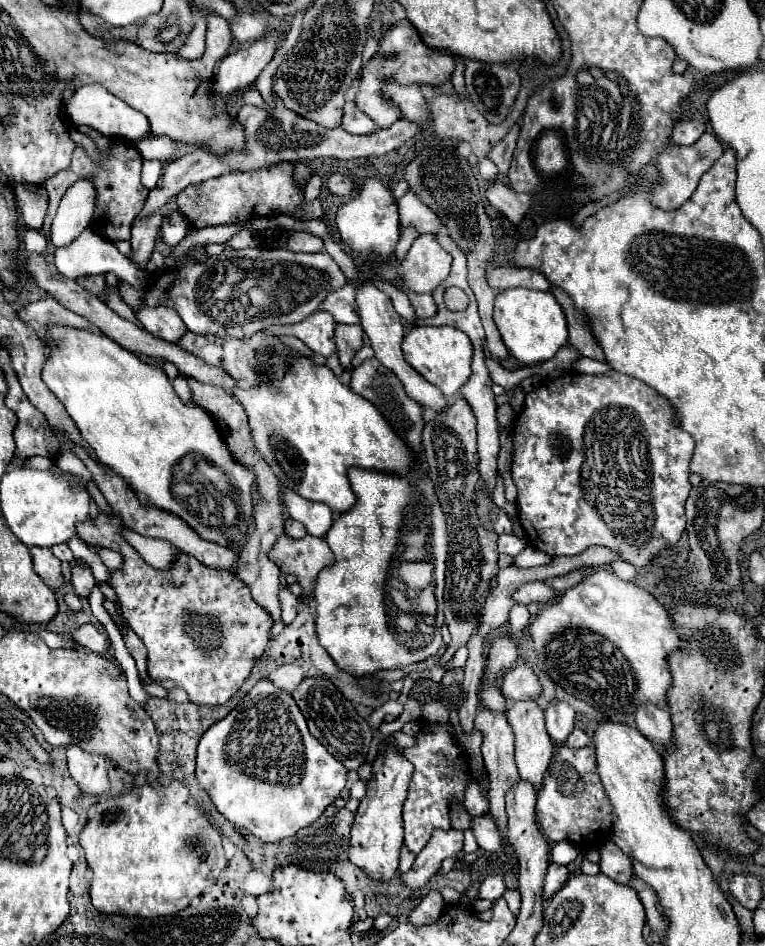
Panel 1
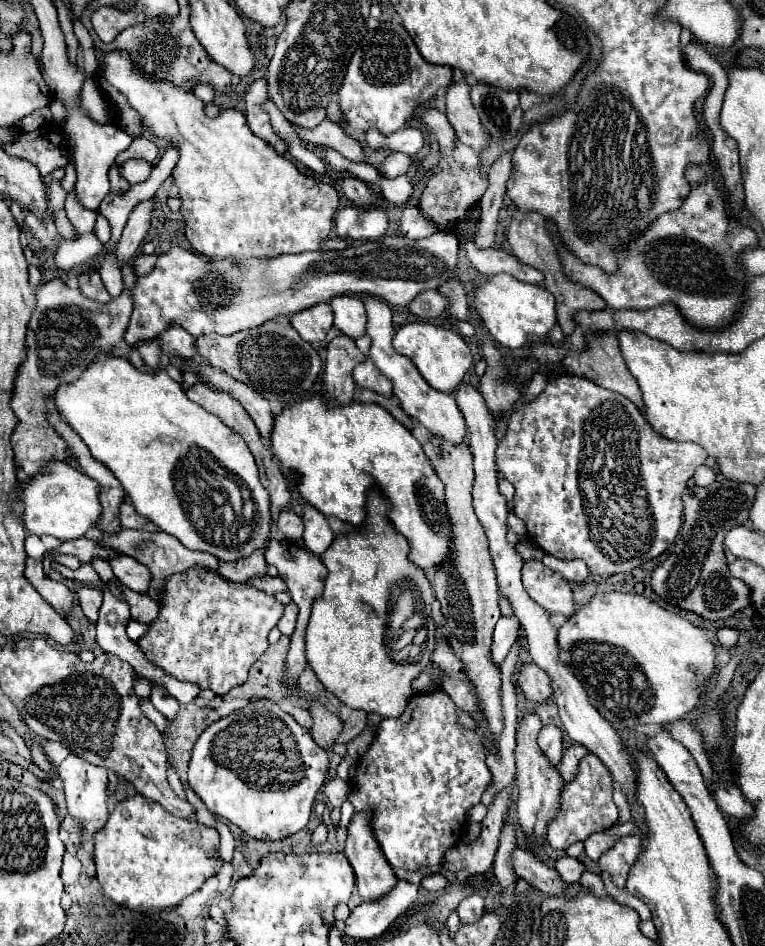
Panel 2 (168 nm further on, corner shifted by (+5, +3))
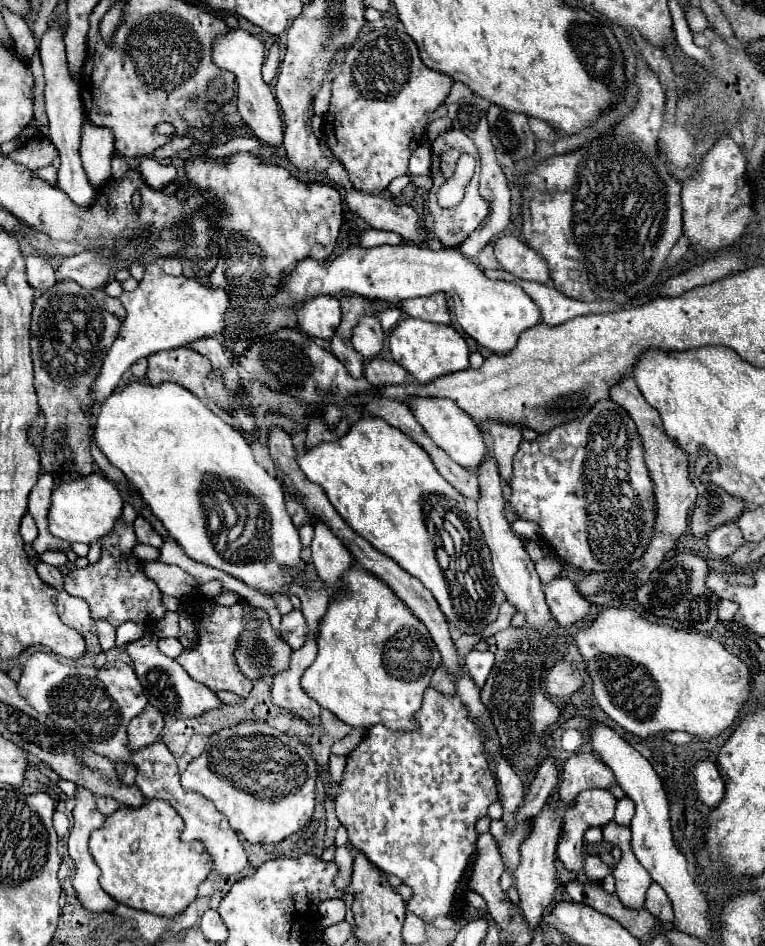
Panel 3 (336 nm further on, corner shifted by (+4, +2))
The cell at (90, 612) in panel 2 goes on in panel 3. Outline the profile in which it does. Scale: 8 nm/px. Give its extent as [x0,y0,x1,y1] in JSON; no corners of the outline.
[95,620,115,650]

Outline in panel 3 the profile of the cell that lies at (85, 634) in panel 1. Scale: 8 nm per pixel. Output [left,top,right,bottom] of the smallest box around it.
[125,634,221,718]

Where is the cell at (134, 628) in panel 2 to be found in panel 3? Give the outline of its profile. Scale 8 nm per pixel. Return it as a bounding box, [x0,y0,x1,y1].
[159,638,183,658]

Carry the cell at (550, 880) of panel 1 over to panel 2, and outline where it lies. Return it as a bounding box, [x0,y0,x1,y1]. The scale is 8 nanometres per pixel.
[556,855,586,883]

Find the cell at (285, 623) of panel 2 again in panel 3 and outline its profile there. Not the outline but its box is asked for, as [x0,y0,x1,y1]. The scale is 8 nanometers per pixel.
[281,610,305,650]

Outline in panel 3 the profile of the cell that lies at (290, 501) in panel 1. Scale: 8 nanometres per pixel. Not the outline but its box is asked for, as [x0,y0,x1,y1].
[311,522,353,590]

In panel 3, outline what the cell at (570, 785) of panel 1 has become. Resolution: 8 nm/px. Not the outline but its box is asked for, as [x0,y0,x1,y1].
[557,788,617,882]

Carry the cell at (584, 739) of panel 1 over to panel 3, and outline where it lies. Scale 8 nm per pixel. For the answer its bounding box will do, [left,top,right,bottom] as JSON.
[559,754,615,804]

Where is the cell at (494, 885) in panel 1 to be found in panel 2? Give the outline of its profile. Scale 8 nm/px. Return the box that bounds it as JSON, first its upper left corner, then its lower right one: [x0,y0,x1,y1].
[458,893,484,925]

